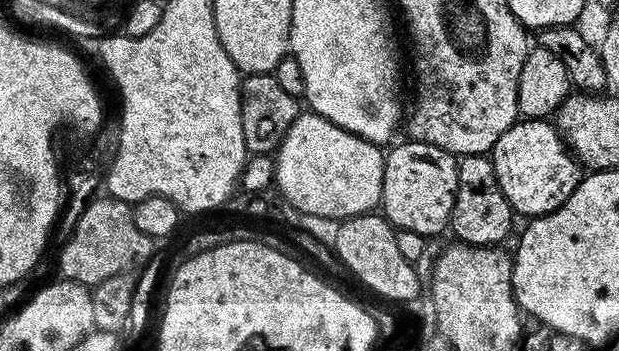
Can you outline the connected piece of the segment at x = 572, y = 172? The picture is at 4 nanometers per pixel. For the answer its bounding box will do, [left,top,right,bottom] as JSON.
[492,119,584,219]

